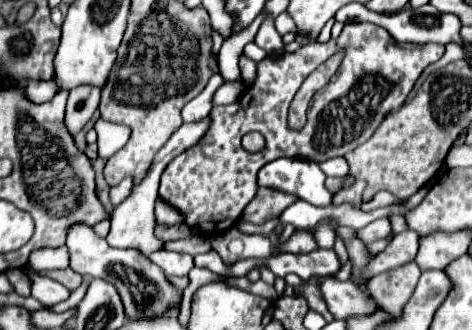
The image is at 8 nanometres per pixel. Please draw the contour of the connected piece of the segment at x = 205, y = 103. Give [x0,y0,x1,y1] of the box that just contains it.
[182,74,222,122]

